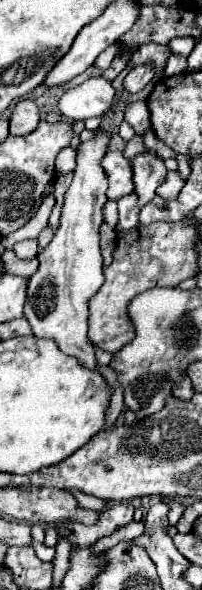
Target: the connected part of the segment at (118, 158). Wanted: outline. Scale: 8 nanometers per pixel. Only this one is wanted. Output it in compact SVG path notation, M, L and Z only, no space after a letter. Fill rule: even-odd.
M110 151L104 155L102 163L106 179L108 179L108 199L118 201L124 195L130 195L134 191L132 183L132 167L130 161L122 155L122 151Z

